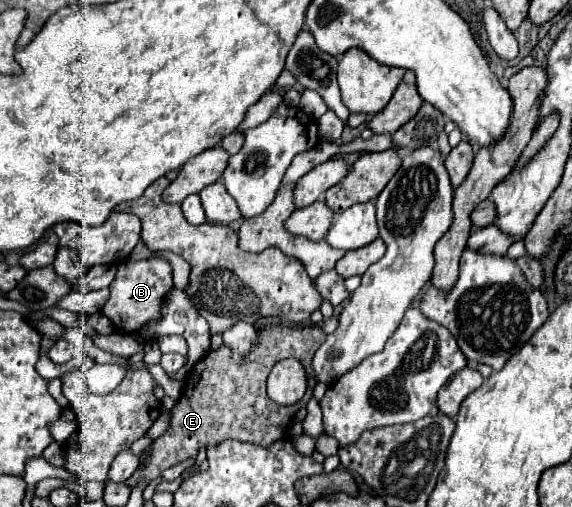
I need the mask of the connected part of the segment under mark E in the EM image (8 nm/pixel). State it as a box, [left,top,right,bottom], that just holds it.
[126,322,326,488]

